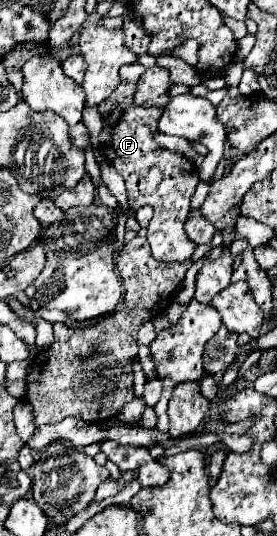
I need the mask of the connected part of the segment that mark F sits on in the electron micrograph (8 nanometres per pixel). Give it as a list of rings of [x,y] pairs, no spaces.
[[[130,64],[120,68],[120,86],[100,104],[100,106],[116,106],[114,110],[104,114],[102,132],[100,132],[100,152],[106,160],[122,174],[128,190],[130,208],[140,208],[150,204],[154,208],[154,216],[148,224],[148,242],[152,246],[152,256],[164,262],[180,262],[188,260],[196,250],[196,244],[188,242],[184,234],[184,222],[190,212],[190,198],[198,186],[198,170],[194,162],[190,162],[184,154],[170,152],[154,141],[153,134],[158,132],[158,120],[164,108],[140,108],[134,102],[136,82],[146,72],[142,64]]]

